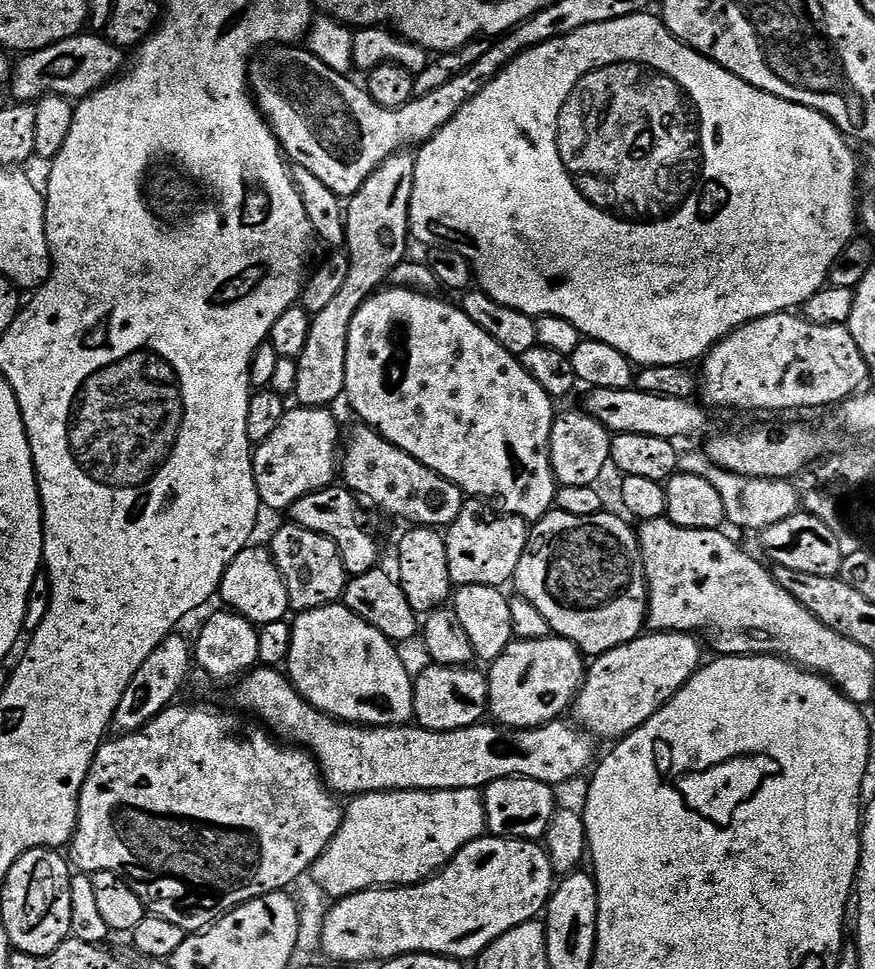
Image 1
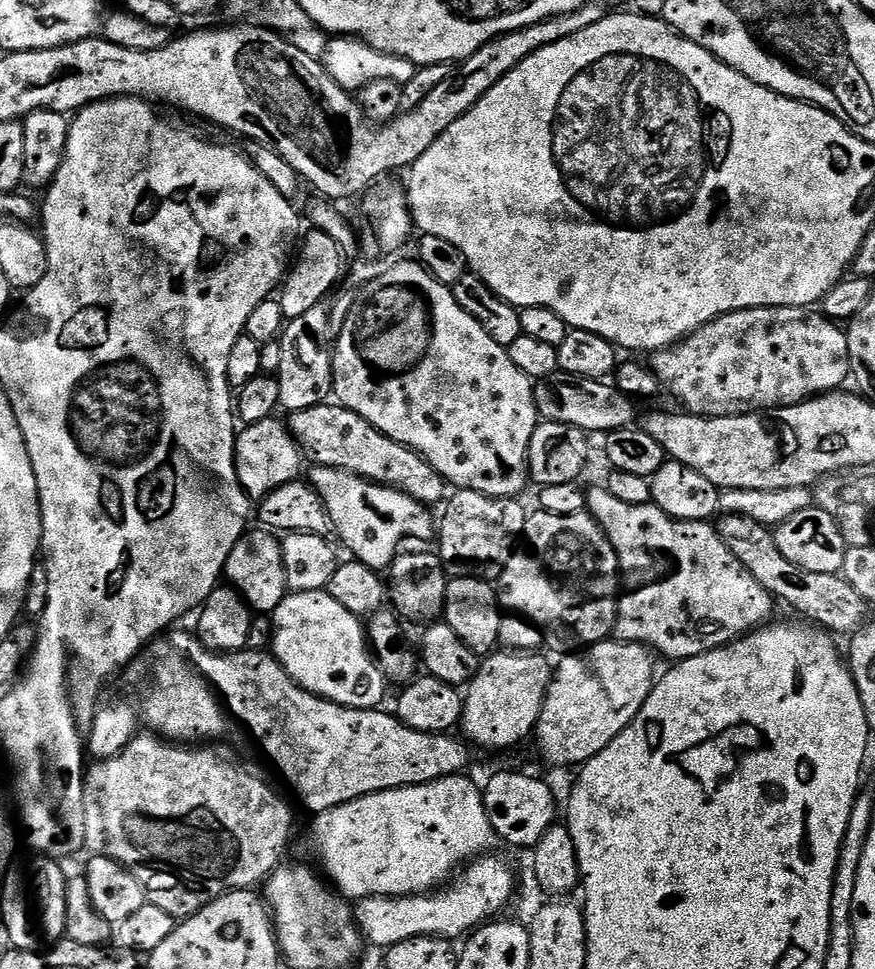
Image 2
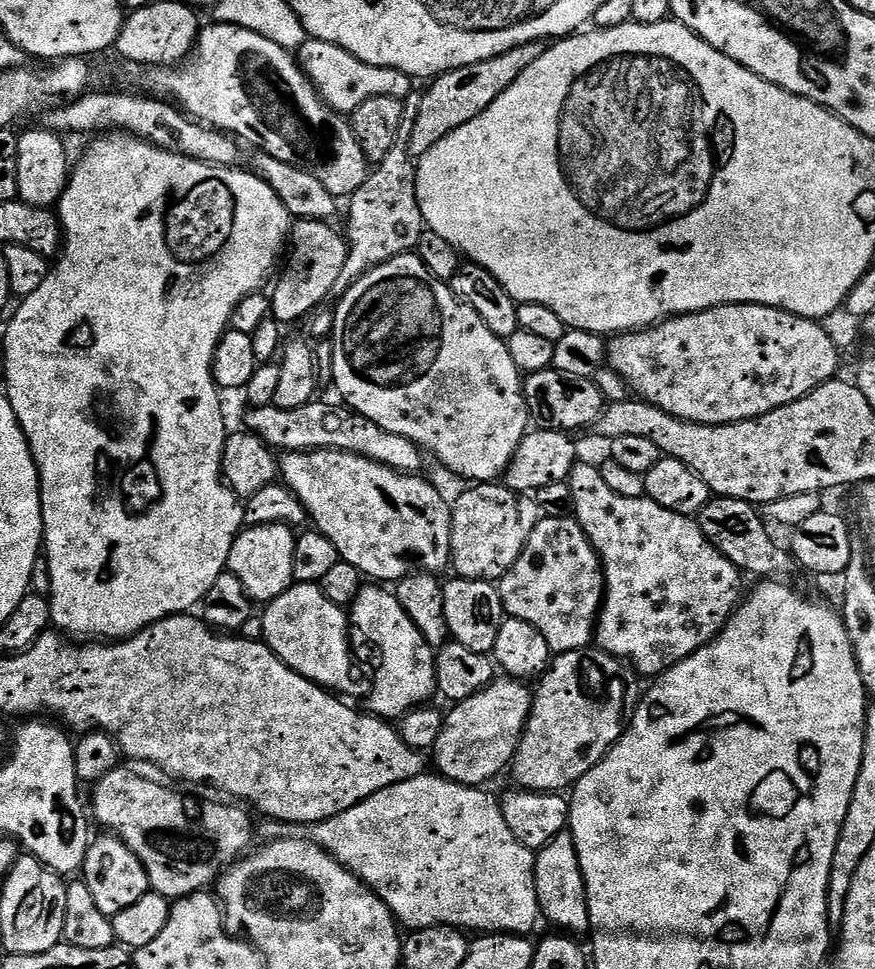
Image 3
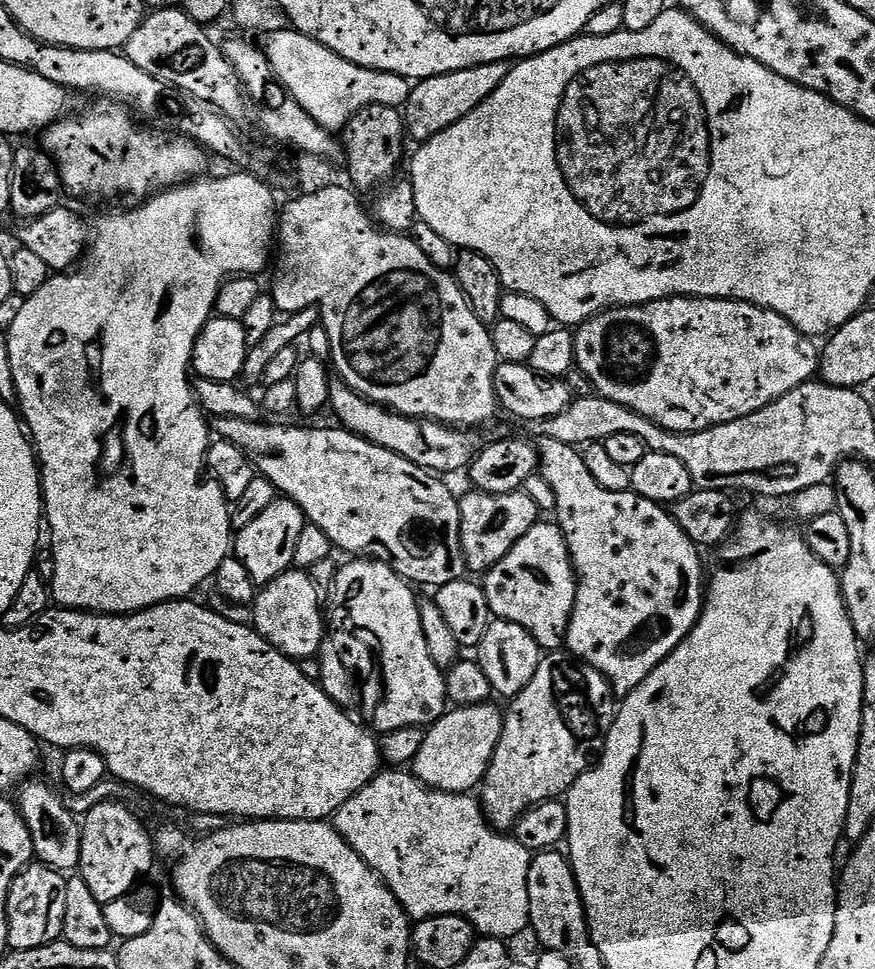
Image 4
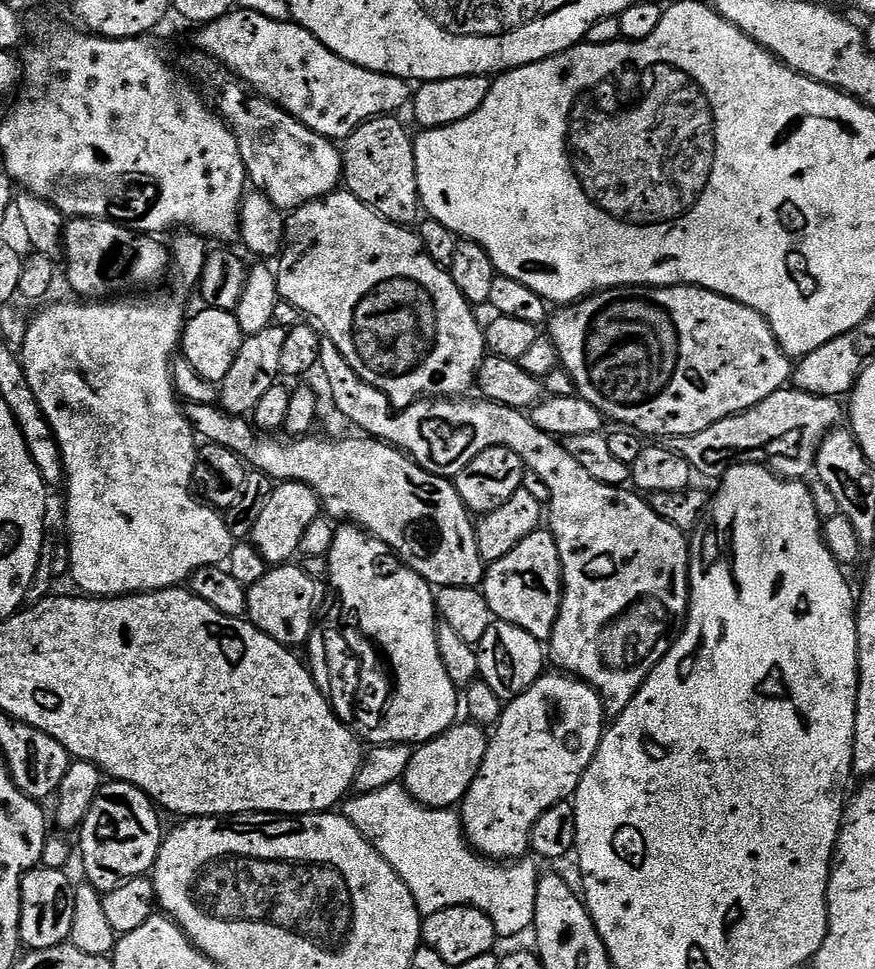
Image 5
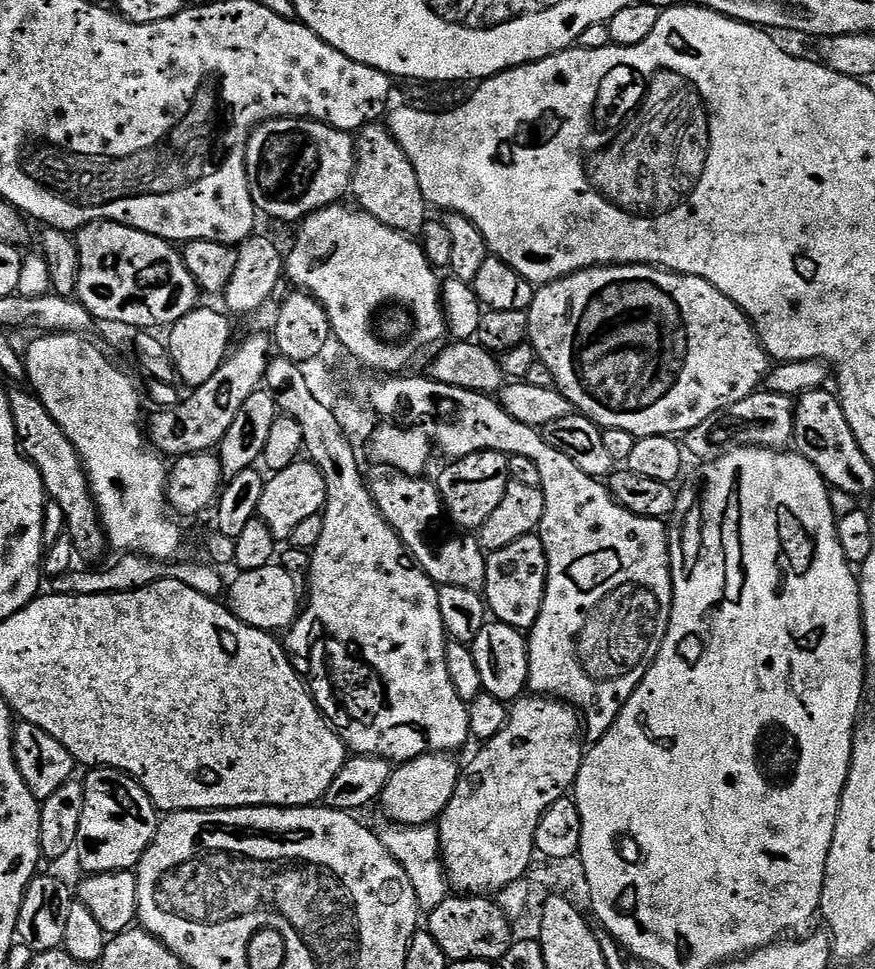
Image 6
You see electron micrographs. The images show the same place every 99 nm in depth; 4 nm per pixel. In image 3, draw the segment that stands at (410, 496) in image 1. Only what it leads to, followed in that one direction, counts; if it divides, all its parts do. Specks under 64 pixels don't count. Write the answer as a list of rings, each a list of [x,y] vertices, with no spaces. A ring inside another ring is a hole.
[[[313,402],[297,408],[280,408],[273,403],[265,404],[262,408],[252,406],[247,409],[248,417],[243,427],[261,436],[273,449],[285,450],[287,453],[334,448],[356,452],[359,456],[366,456],[400,472],[416,474],[421,471],[419,468],[423,466],[426,456],[419,444],[398,434],[390,434],[390,430],[382,430],[378,422],[370,422],[370,418],[358,414],[343,403],[320,403]]]

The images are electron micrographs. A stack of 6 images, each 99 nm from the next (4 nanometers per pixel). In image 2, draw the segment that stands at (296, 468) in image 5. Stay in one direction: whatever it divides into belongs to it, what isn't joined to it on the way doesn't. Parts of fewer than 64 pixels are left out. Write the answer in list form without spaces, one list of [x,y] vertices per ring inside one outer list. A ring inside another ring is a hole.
[[[324,465],[313,469],[308,480],[327,507],[333,531],[340,534],[343,544],[361,564],[379,572],[385,571],[399,556],[404,540],[433,541],[437,537],[438,526],[435,515],[431,514],[433,511],[404,492],[371,480],[362,480],[353,472]]]

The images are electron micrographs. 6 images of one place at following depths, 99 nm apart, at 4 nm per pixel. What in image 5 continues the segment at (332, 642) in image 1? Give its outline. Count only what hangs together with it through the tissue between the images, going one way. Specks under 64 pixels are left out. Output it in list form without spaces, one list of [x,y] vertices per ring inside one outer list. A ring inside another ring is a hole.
[[[289,562],[279,566],[269,567],[268,573],[262,578],[258,578],[258,582],[254,582],[247,589],[247,619],[251,622],[259,632],[265,632],[270,638],[274,638],[285,646],[296,646],[292,644],[301,644],[301,646],[309,643],[312,630],[314,627],[314,619],[312,620],[312,607],[316,604],[316,584],[317,581],[311,576],[307,576],[303,567],[297,566],[295,563]]]

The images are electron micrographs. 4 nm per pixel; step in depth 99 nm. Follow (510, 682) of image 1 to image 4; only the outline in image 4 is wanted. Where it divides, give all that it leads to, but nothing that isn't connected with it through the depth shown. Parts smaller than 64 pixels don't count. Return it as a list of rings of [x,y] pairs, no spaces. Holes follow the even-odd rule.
[[[489,702],[469,708],[456,706],[445,711],[427,729],[422,750],[418,750],[416,759],[410,765],[412,775],[427,788],[439,792],[475,793],[483,785],[484,775],[488,772],[504,730],[505,717],[501,709],[499,712],[494,705]]]

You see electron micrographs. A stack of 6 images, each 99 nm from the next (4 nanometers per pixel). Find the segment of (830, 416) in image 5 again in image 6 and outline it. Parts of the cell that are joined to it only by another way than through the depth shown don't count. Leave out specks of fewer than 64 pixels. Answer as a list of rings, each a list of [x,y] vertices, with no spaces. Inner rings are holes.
[[[757,390],[752,395],[742,398],[742,402],[729,404],[724,411],[706,418],[702,426],[694,426],[694,430],[683,433],[682,444],[689,457],[697,456],[700,460],[715,462],[724,455],[729,446],[787,449],[794,440],[793,430],[793,397],[774,394],[767,390]]]

